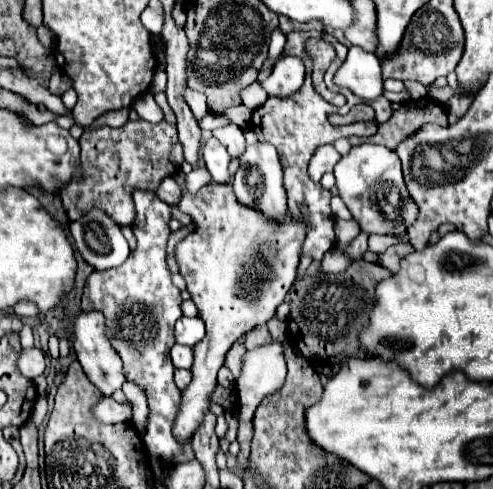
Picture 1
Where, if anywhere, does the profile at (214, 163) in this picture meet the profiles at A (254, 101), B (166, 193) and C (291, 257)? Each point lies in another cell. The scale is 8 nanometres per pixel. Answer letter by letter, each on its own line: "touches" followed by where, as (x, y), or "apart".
A: apart
B: apart
C: touches (221, 183)

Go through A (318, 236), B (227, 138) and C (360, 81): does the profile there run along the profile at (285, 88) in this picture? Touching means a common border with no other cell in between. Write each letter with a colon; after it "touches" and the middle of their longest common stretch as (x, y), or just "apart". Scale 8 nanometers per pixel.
A: touches (303, 78)
B: apart
C: apart

